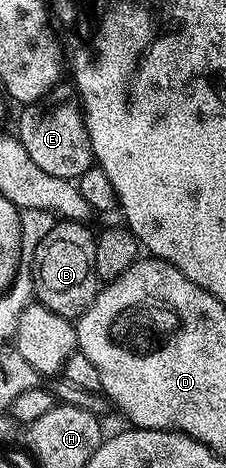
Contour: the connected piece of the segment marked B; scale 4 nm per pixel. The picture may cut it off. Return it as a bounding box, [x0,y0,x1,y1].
[32,220,100,320]

